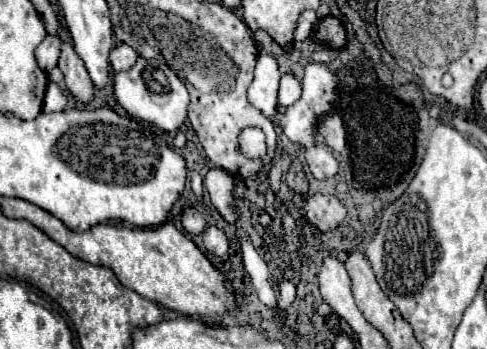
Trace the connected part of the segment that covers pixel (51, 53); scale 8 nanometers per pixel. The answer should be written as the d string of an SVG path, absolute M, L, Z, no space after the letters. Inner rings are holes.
M46 34L46 38L42 40L42 44L36 48L36 60L40 64L42 70L50 72L56 64L58 64L58 58L60 58L60 36L52 36L52 34Z

